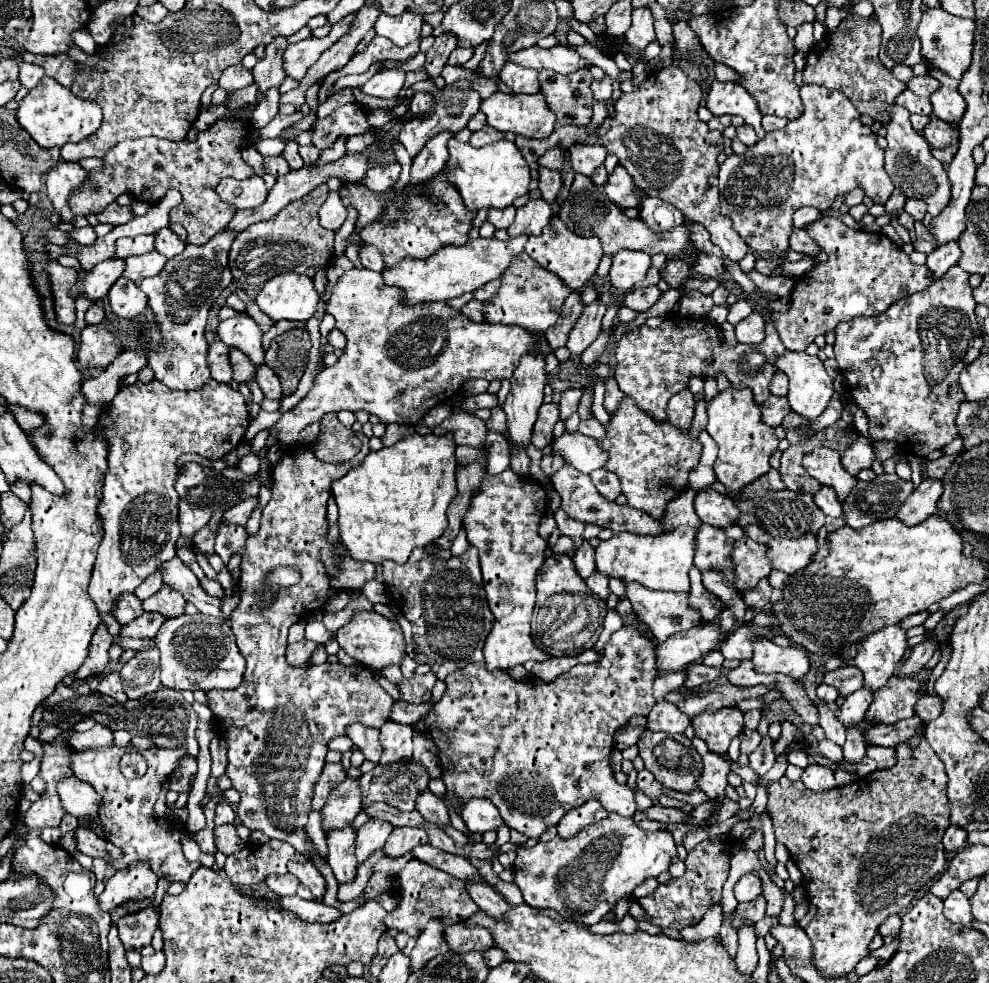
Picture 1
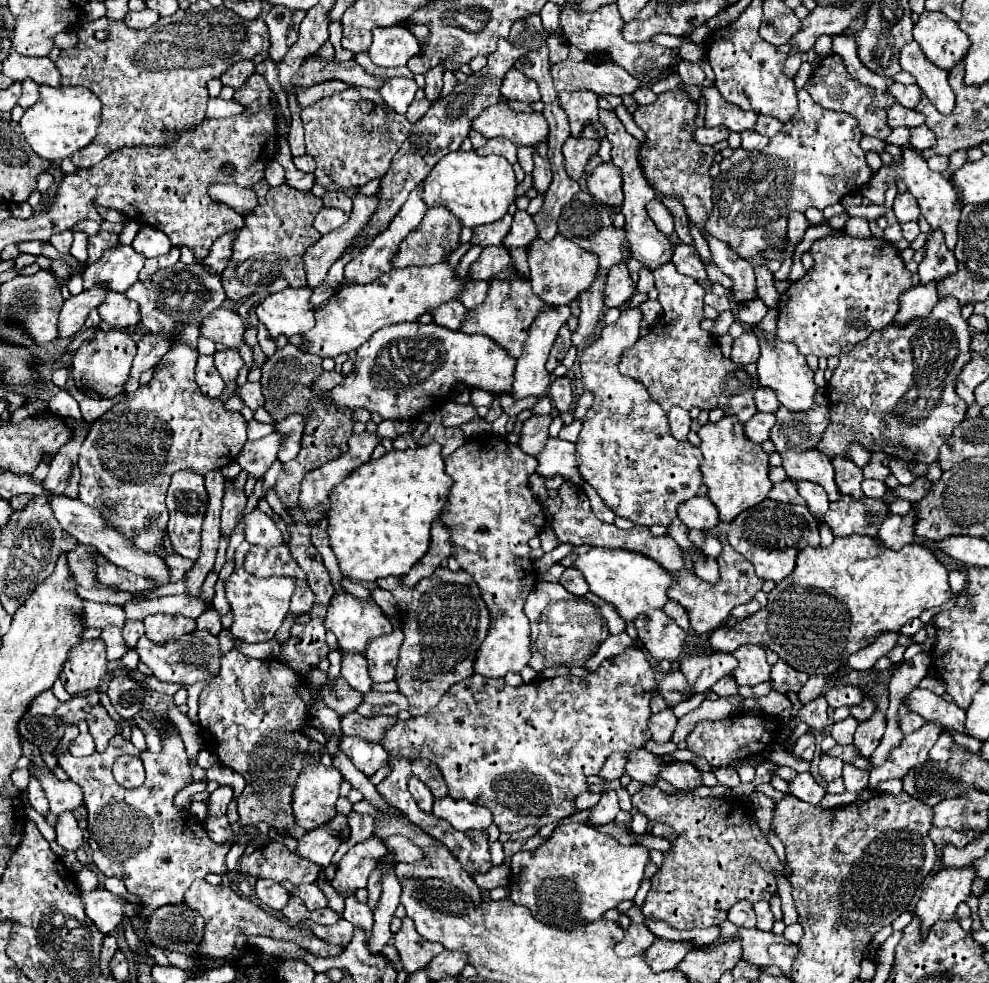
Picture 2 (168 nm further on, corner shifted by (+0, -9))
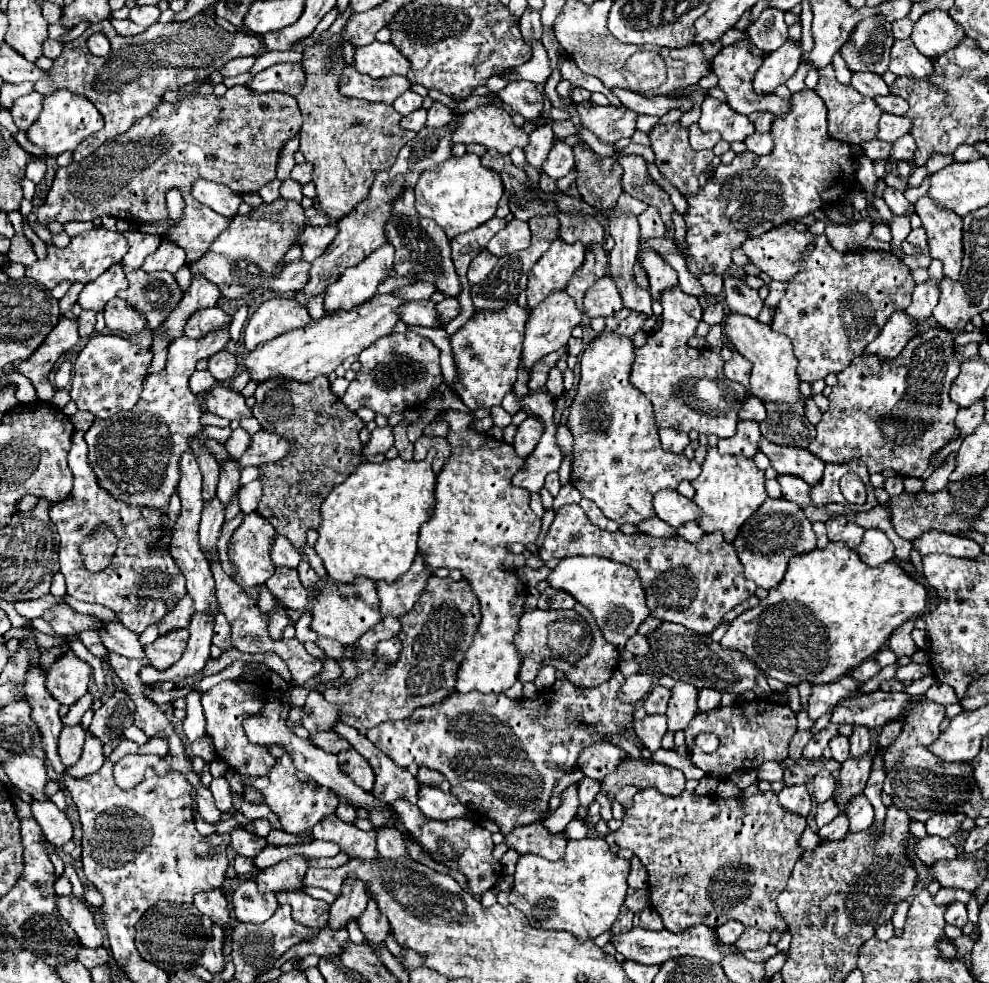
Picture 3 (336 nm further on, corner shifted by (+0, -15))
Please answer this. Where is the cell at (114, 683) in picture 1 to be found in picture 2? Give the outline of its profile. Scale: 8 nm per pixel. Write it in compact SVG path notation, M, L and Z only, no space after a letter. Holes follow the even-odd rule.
M102 703L94 705L86 717L90 733L96 741L96 751L104 751L108 747L108 741L118 735L118 723L108 715Z

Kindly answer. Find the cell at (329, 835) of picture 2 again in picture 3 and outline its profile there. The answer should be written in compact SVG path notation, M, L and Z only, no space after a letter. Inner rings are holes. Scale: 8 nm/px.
M292 857L288 861L280 861L264 871L260 871L260 875L256 877L256 885L258 885L258 893L266 895L266 893L294 893L300 891L304 887L302 879L306 875L308 869L308 857Z

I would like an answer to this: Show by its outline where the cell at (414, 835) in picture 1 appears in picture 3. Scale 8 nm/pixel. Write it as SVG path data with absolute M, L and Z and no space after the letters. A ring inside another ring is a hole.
M368 901L364 915L358 919L358 927L364 933L368 945L374 953L376 953L376 947L384 947L384 941L386 941L388 931L390 931L390 923L372 901Z

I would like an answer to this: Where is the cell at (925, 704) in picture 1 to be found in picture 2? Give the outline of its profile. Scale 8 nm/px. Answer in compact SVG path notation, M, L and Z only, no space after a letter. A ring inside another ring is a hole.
M908 713L908 715L904 715L902 719L900 719L900 725L902 725L902 731L904 733L914 733L916 729L920 729L920 725L924 725L926 721L924 721L924 717L920 717L920 715L916 715L916 713Z

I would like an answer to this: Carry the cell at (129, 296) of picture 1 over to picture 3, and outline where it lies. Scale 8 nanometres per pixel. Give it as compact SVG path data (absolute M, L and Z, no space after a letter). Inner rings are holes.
M118 297L104 307L104 317L106 317L106 327L112 331L124 331L128 335L134 335L146 329L144 315L140 315L140 311L136 311L130 303Z

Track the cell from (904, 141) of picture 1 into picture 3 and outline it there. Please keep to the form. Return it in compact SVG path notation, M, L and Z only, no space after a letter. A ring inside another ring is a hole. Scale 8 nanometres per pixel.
M924 195L916 203L916 213L928 237L928 253L944 263L944 275L958 281L962 269L962 219L952 211L942 211Z

